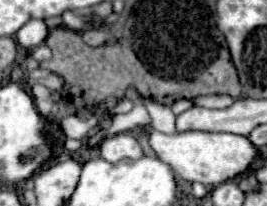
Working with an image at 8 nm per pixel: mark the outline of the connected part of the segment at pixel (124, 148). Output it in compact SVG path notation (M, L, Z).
M119 133L109 135L99 143L99 157L105 161L119 161L119 159L139 159L143 157L143 149L137 143L135 135Z

